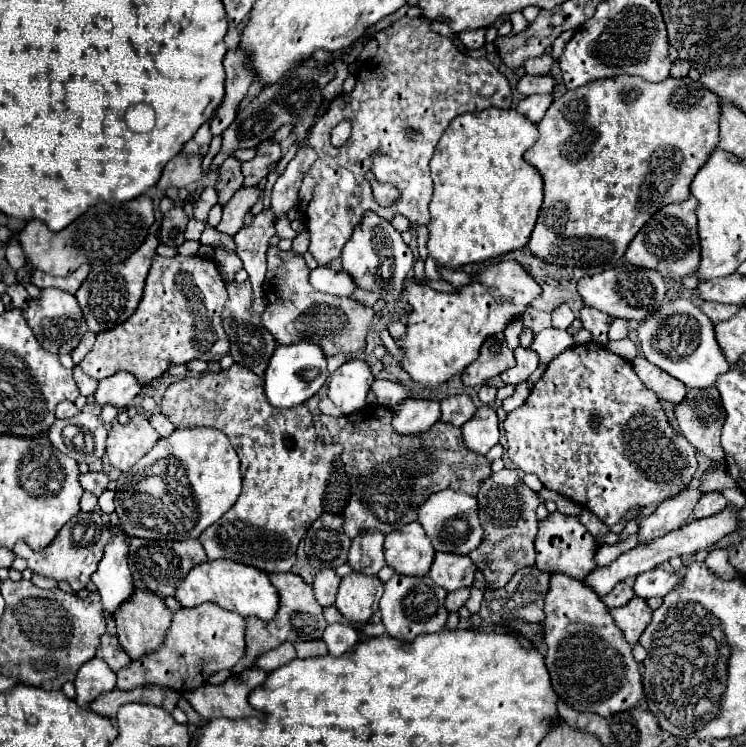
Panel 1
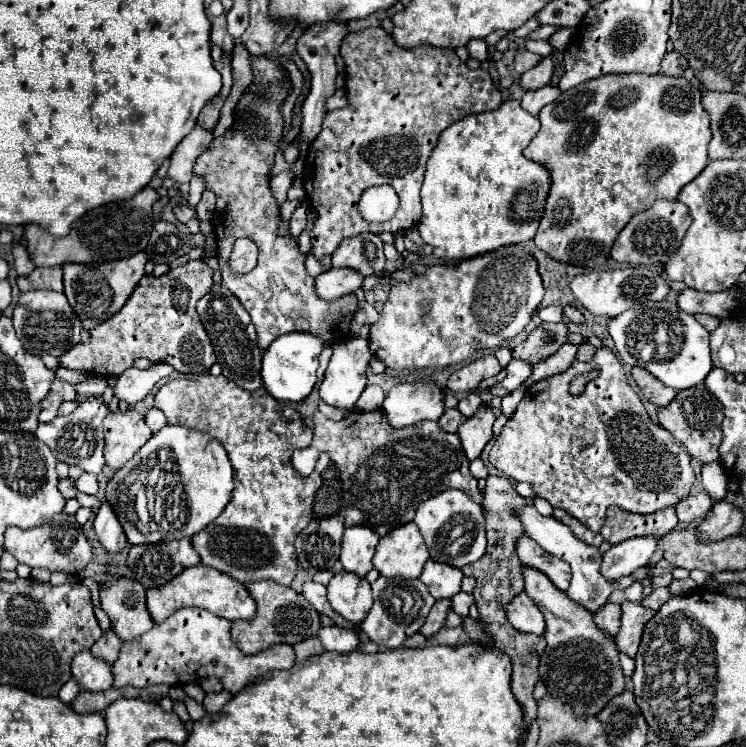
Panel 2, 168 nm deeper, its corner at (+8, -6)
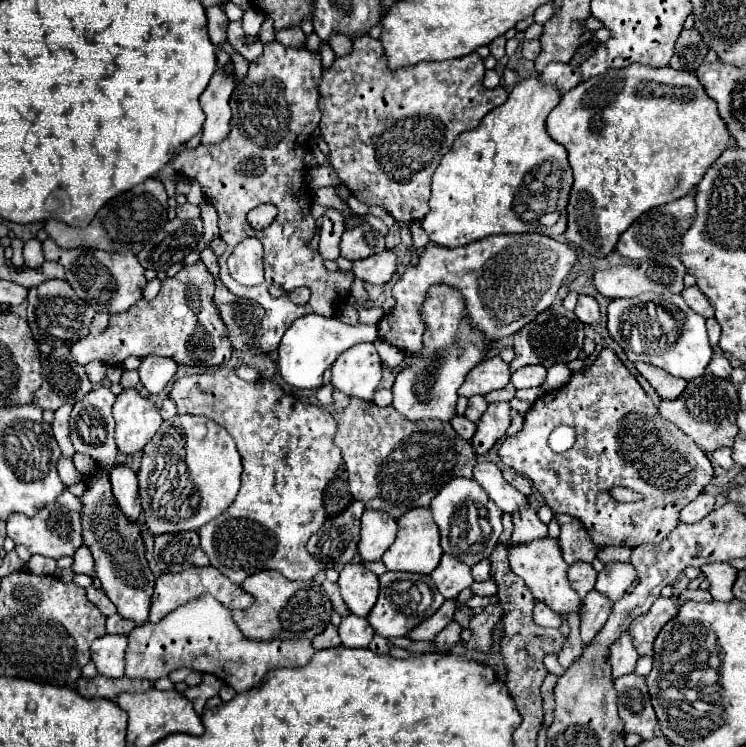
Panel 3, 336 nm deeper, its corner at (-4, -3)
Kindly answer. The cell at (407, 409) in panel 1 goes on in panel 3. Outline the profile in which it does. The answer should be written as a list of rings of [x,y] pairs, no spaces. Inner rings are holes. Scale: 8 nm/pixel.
[[[444,284],[428,290],[428,298],[422,306],[422,318],[428,324],[424,334],[424,350],[416,354],[416,360],[396,376],[392,386],[392,406],[412,422],[426,418],[446,422],[456,414],[458,388],[462,386],[466,374],[484,358],[488,340],[470,328],[468,320],[464,318],[464,302],[460,294]]]

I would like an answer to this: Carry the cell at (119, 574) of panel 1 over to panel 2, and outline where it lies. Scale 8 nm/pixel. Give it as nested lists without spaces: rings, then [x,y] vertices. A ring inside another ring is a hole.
[[[106,499],[100,503],[98,513],[94,517],[94,531],[96,531],[96,535],[108,555],[114,555],[126,547],[124,529]]]

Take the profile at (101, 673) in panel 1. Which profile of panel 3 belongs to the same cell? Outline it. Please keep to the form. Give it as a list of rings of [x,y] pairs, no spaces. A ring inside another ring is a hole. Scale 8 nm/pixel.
[[[106,634],[92,642],[92,662],[96,664],[98,674],[108,678],[122,678],[124,676],[124,648],[126,636],[112,636]]]

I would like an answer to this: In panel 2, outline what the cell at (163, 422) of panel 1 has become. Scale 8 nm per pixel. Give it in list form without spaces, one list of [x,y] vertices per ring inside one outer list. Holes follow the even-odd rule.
[[[150,409],[150,411],[146,413],[146,423],[148,423],[148,427],[150,427],[152,431],[158,431],[160,427],[166,425],[166,417],[164,417],[162,411],[158,411],[158,409]]]

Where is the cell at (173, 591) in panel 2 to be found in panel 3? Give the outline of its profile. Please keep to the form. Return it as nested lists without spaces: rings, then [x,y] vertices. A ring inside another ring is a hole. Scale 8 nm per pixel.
[[[212,566],[188,568],[188,570],[178,572],[178,574],[162,574],[156,580],[156,588],[154,588],[154,596],[152,596],[152,606],[150,606],[150,622],[160,622],[164,616],[168,616],[178,606],[182,606],[182,604],[186,604],[190,600],[202,598],[202,596],[214,596],[218,602],[222,602],[232,612],[234,610],[244,610],[244,608],[254,604],[254,598],[248,592],[244,592],[238,584],[232,584],[232,580],[228,580],[216,568],[212,568]]]

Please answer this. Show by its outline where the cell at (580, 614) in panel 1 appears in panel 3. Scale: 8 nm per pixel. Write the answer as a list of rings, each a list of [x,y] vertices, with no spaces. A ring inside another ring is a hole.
[[[542,538],[542,540],[534,540],[528,544],[520,544],[520,546],[512,546],[510,548],[510,568],[514,574],[518,574],[528,590],[532,592],[532,596],[540,602],[544,602],[546,606],[550,606],[554,612],[558,612],[560,616],[564,614],[578,614],[582,608],[582,598],[570,588],[570,584],[566,582],[566,570],[568,564],[562,558],[560,546],[556,546],[556,540],[552,538]]]

